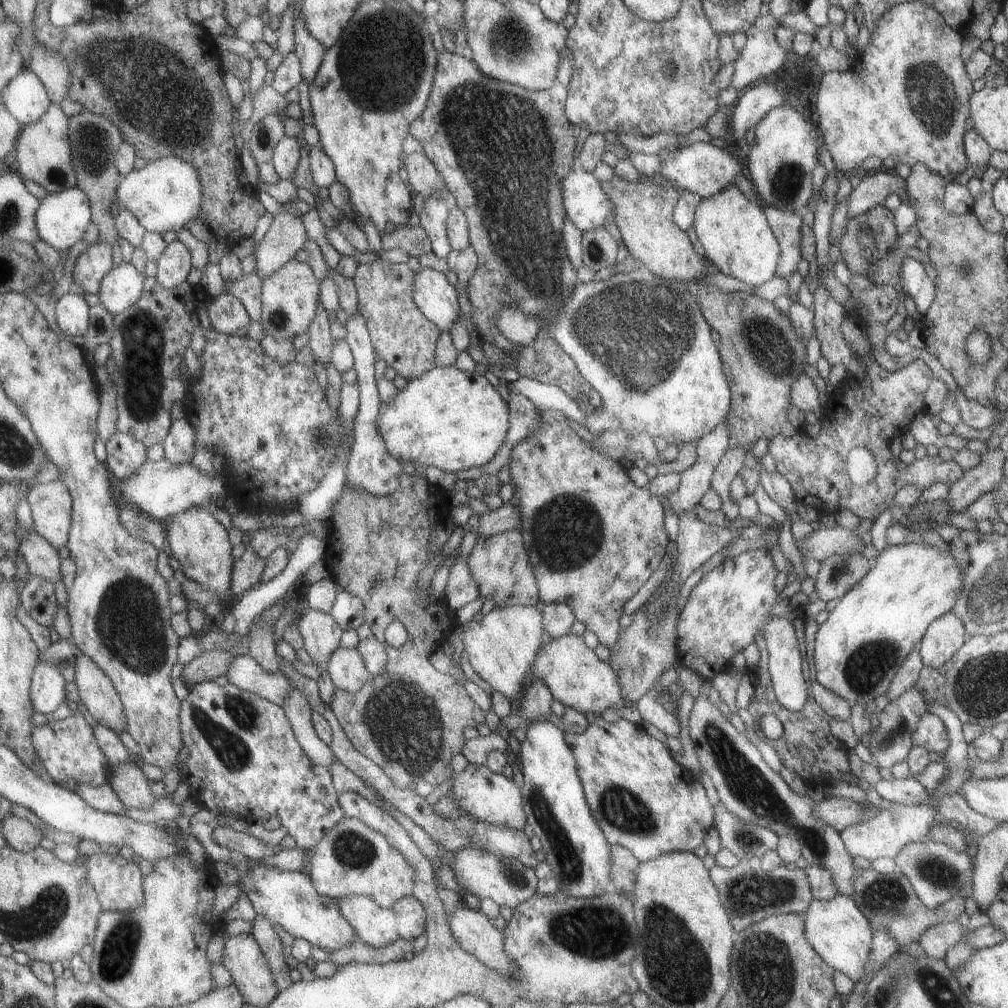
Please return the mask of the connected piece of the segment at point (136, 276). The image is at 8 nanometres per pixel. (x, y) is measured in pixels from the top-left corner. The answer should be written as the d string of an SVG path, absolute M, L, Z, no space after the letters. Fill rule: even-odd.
M122 262L101 283L100 303L114 315L127 310L144 293L145 279L142 269L131 262Z

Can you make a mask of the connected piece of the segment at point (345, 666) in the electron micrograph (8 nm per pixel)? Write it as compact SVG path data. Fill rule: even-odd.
M340 647L328 660L328 666L336 688L346 691L361 690L374 677L356 648Z

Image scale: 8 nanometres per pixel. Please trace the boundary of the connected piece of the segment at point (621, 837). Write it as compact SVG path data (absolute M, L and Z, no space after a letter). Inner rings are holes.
M595 716L593 722L581 731L581 734L571 734L571 732L563 731L563 738L571 750L571 754L575 760L577 776L579 777L585 802L589 807L589 812L593 816L593 820L597 821L597 826L601 830L601 834L605 837L605 842L610 845L617 845L626 848L638 862L647 862L665 852L693 852L699 844L702 843L704 832L712 825L713 811L712 805L705 796L705 790L694 772L683 768L671 758L670 752L665 744L659 742L654 737L648 735L641 726L635 725L630 721L619 719L616 722L608 723L600 716Z

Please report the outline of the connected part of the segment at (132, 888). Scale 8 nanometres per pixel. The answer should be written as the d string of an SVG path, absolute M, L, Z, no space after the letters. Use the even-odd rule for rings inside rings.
M102 849L88 856L84 862L88 870L89 882L100 897L103 911L133 912L139 910L144 902L144 876L137 860L126 860L120 854L109 854Z

